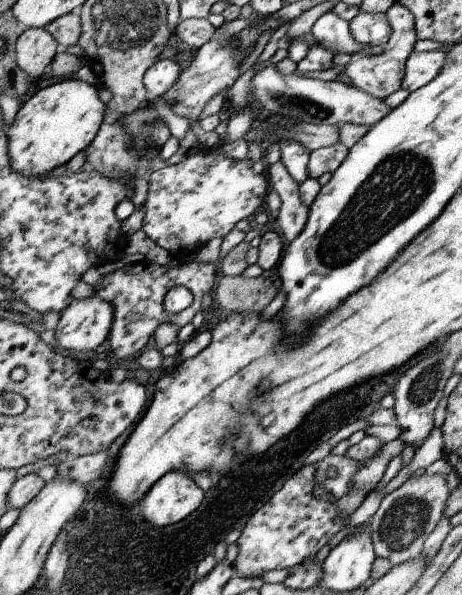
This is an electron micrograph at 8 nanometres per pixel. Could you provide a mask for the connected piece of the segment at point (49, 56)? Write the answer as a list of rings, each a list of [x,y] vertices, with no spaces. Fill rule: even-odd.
[[[28,28],[16,43],[16,64],[31,79],[38,79],[59,55],[59,42],[45,28]]]

